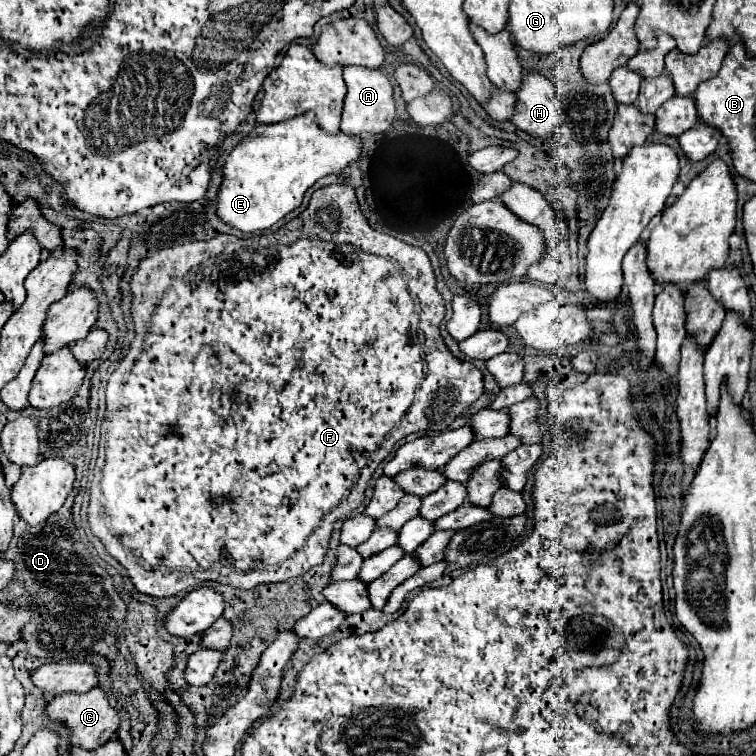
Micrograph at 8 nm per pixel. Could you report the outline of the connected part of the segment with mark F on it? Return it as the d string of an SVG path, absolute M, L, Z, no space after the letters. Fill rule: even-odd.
M336 183L330 187L316 189L312 193L310 205L296 219L284 223L276 233L270 233L268 239L272 241L272 245L292 243L292 241L294 243L280 245L280 247L260 247L258 243L254 245L252 239L238 239L234 235L216 235L210 241L188 241L174 247L166 247L166 249L156 251L154 255L140 259L140 265L134 277L130 279L132 321L134 321L136 337L130 343L130 351L126 357L111 374L105 389L106 419L102 428L106 432L103 432L101 436L99 454L91 482L88 527L94 537L98 537L100 541L106 541L104 545L106 545L108 555L114 557L122 567L126 567L134 589L140 591L142 595L172 597L190 587L194 589L204 581L218 581L224 585L250 589L260 583L278 583L278 581L286 581L286 579L306 573L310 567L322 563L328 551L328 539L330 539L332 527L320 525L320 521L324 521L324 517L330 517L330 519L336 517L332 515L332 509L340 505L342 497L352 485L354 486L348 491L348 495L344 497L340 505L340 517L346 517L348 513L358 509L364 497L364 489L366 489L366 481L360 481L360 479L362 477L370 479L370 473L374 473L374 467L368 467L368 463L372 463L372 459L380 455L380 447L384 447L384 443L392 447L396 441L416 431L446 429L446 423L452 423L484 393L482 373L472 363L456 359L446 349L438 333L438 325L444 317L444 303L442 303L440 293L436 291L436 277L434 277L428 255L420 247L408 245L392 235L374 231L364 219L364 213L360 211L352 185ZM198 567L200 569L234 569L234 571L222 575L216 571L198 571Z

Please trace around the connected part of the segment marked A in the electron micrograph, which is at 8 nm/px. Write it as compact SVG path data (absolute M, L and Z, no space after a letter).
M346 67L344 69L344 83L346 83L346 97L342 109L342 131L346 135L360 137L364 133L384 133L394 119L394 99L392 99L392 85L388 77L378 69L368 67Z

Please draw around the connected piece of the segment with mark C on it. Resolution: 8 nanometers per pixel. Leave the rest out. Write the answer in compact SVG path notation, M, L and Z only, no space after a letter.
M94 687L88 693L74 693L74 695L60 695L48 701L46 705L46 715L52 721L62 721L70 729L70 745L72 747L82 747L82 749L96 749L116 737L118 729L118 711L110 707L106 695L102 689Z

